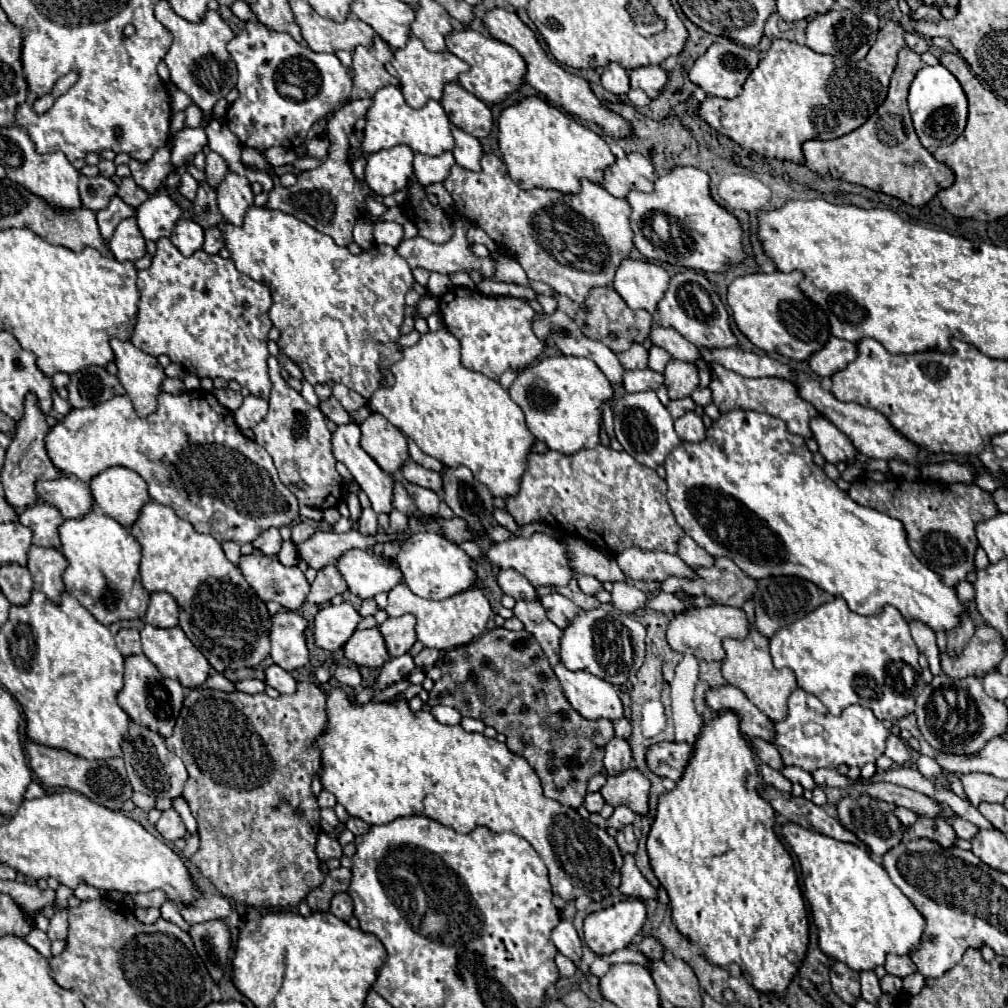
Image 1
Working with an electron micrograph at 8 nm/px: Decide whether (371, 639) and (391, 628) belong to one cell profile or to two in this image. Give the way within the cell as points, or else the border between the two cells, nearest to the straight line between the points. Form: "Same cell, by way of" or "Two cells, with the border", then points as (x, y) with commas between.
Two cells, with the border (378, 627), (381, 631), (381, 634), (383, 635), (383, 638), (385, 639), (387, 650), (389, 651), (389, 654), (392, 657)

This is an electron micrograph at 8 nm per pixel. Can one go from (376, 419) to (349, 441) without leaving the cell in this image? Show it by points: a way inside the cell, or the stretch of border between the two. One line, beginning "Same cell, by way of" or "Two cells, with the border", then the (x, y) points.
Two cells, with the border (359, 424), (361, 448), (385, 472), (392, 475)

